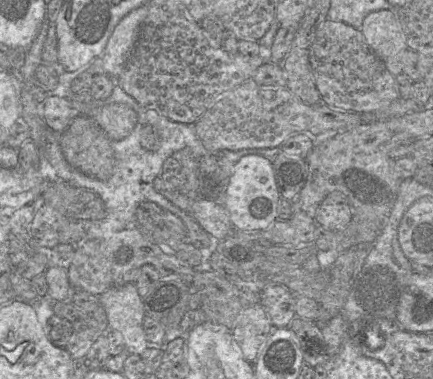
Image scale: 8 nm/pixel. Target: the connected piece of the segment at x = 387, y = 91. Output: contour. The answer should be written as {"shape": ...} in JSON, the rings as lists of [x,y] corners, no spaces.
{"shape":[[[327,19],[318,28],[309,50],[309,62],[322,102],[337,110],[374,114],[400,97],[395,80],[366,44],[360,30]]]}

